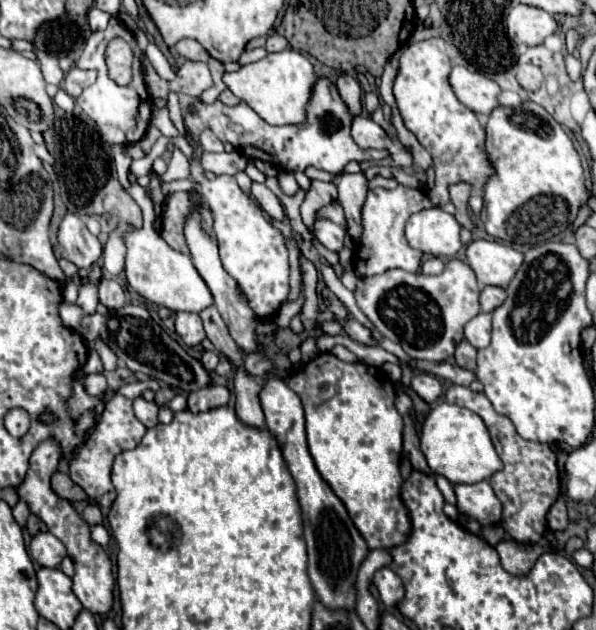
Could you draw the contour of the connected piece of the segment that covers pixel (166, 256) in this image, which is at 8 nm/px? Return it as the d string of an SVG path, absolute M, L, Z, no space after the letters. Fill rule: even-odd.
M112 145L114 168L119 182L128 190L128 194L136 200L136 204L142 208L144 212L144 228L142 230L134 230L126 236L126 278L128 284L146 300L154 302L156 306L166 306L174 312L202 312L204 308L214 304L214 298L206 286L206 282L202 280L202 276L198 274L198 270L192 264L192 258L172 250L160 234L154 232L152 224L154 224L154 210L152 210L152 200L148 196L148 190L131 184L128 181L128 170L130 169L132 158L128 153L126 146Z

